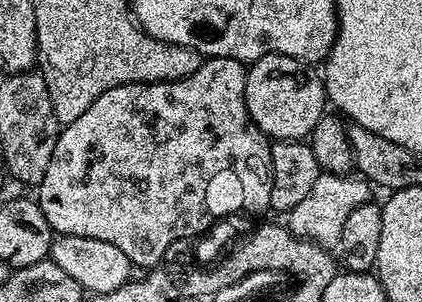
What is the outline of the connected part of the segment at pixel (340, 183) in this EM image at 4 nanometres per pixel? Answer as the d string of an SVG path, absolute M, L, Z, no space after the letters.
M320 172L313 184L313 189L297 203L297 208L286 211L285 218L287 219L285 219L285 225L287 229L296 234L298 238L305 238L308 241L314 242L317 246L324 248L332 248L331 246L334 246L334 248L338 247L342 240L342 229L345 220L352 214L353 209L372 201L373 198L373 195L371 195L373 187L366 178L362 176L351 177L350 173L328 174Z

